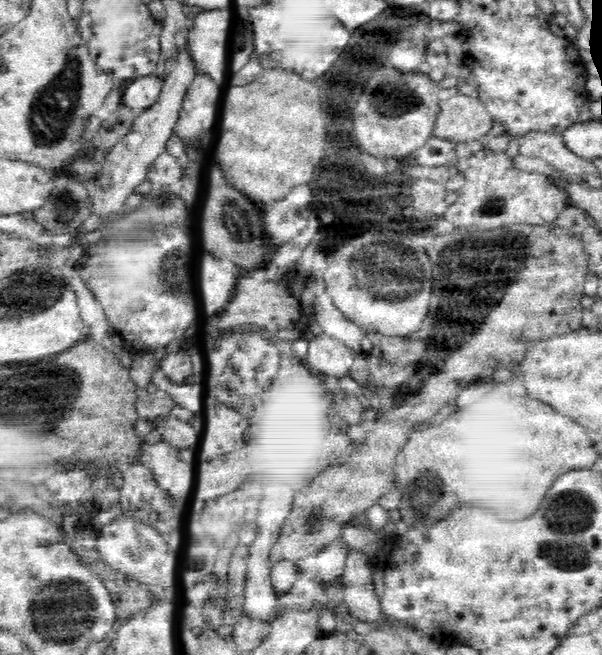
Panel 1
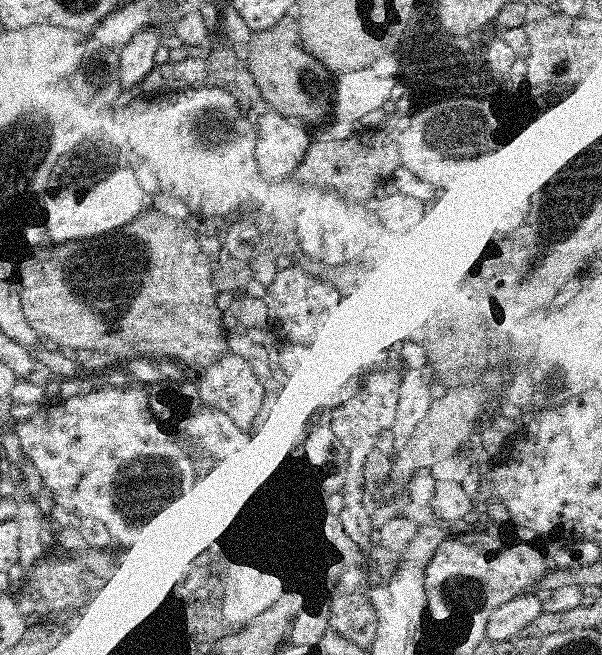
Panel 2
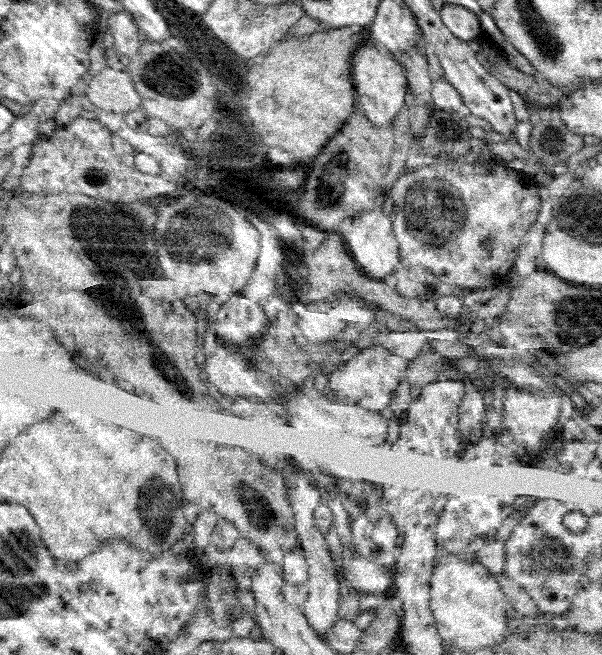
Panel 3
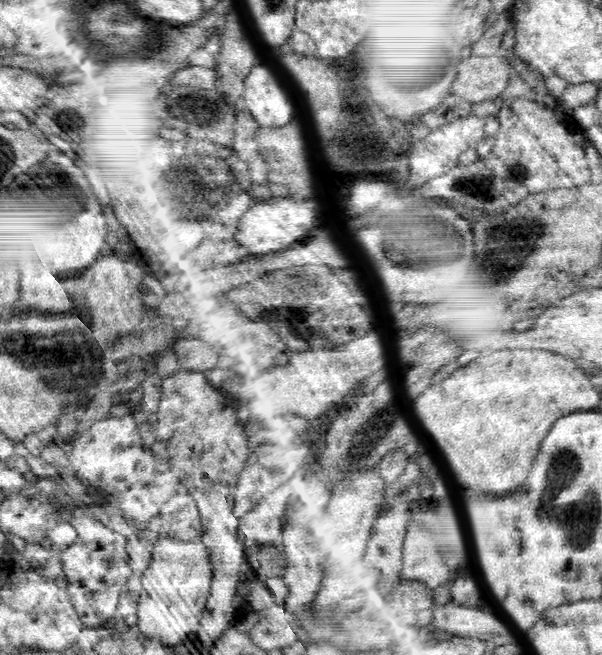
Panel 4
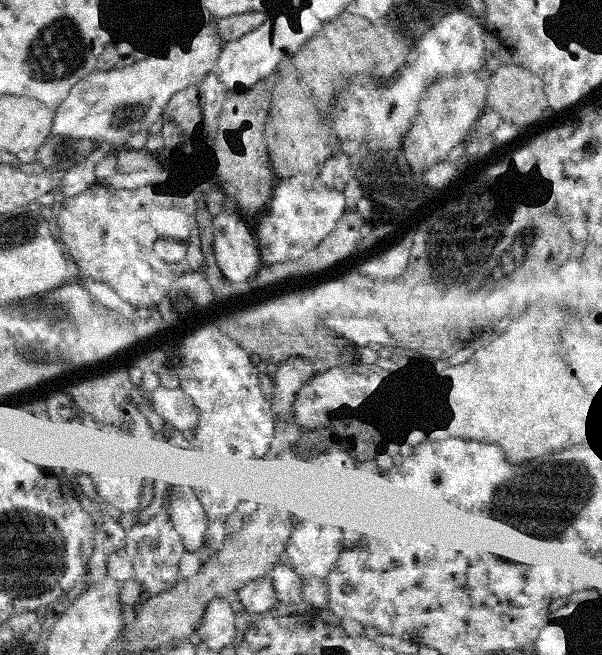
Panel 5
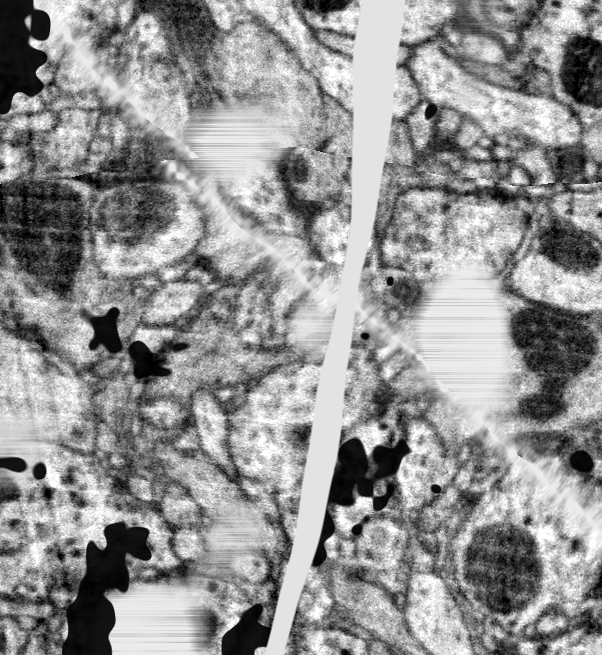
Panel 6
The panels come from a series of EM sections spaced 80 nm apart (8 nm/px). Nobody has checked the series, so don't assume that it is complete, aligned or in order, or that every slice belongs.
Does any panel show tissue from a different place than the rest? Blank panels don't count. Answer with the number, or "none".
none

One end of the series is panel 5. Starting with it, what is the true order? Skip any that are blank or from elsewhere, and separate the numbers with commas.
5, 6, 2, 1, 3, 4

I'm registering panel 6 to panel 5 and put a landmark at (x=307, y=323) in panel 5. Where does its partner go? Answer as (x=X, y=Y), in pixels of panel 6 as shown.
(x=204, y=339)

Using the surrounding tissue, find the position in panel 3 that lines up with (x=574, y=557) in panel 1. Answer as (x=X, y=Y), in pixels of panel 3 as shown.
(x=14, y=605)

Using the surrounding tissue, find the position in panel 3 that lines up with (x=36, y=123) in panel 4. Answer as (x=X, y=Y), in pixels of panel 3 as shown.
(x=586, y=144)

